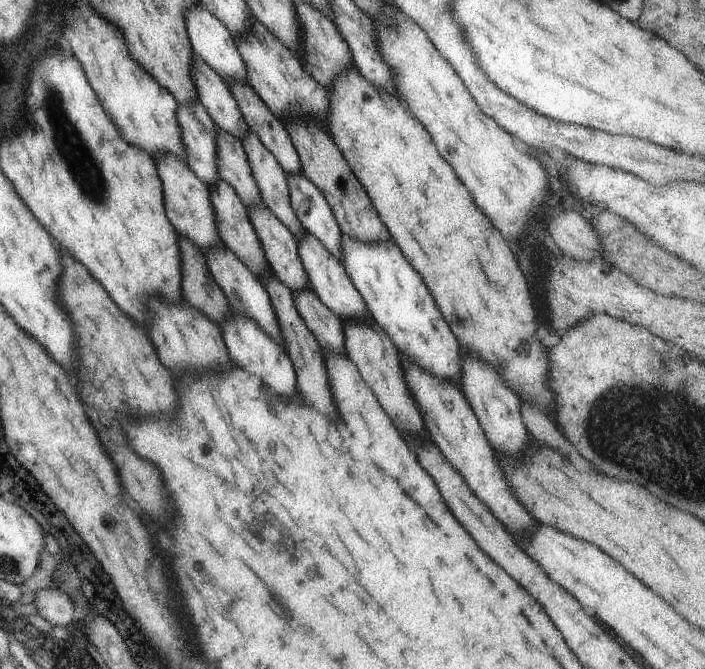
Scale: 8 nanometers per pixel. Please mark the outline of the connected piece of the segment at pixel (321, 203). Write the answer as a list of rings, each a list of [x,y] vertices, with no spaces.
[[[287,173],[286,181],[289,189],[290,205],[301,226],[307,233],[311,233],[319,240],[329,254],[341,260],[340,228],[319,189],[302,173]]]

